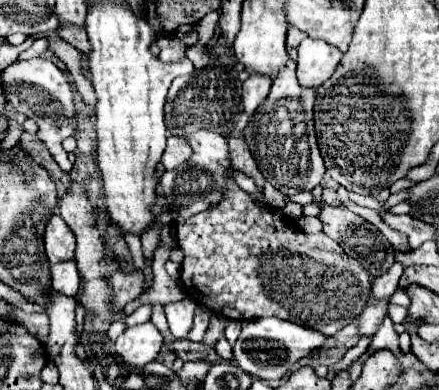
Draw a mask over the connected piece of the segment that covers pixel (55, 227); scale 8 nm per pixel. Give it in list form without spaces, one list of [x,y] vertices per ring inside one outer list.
[[[53,213],[45,225],[45,253],[49,263],[59,263],[65,259],[73,259],[75,253],[75,235],[69,225],[61,219],[59,213]]]

